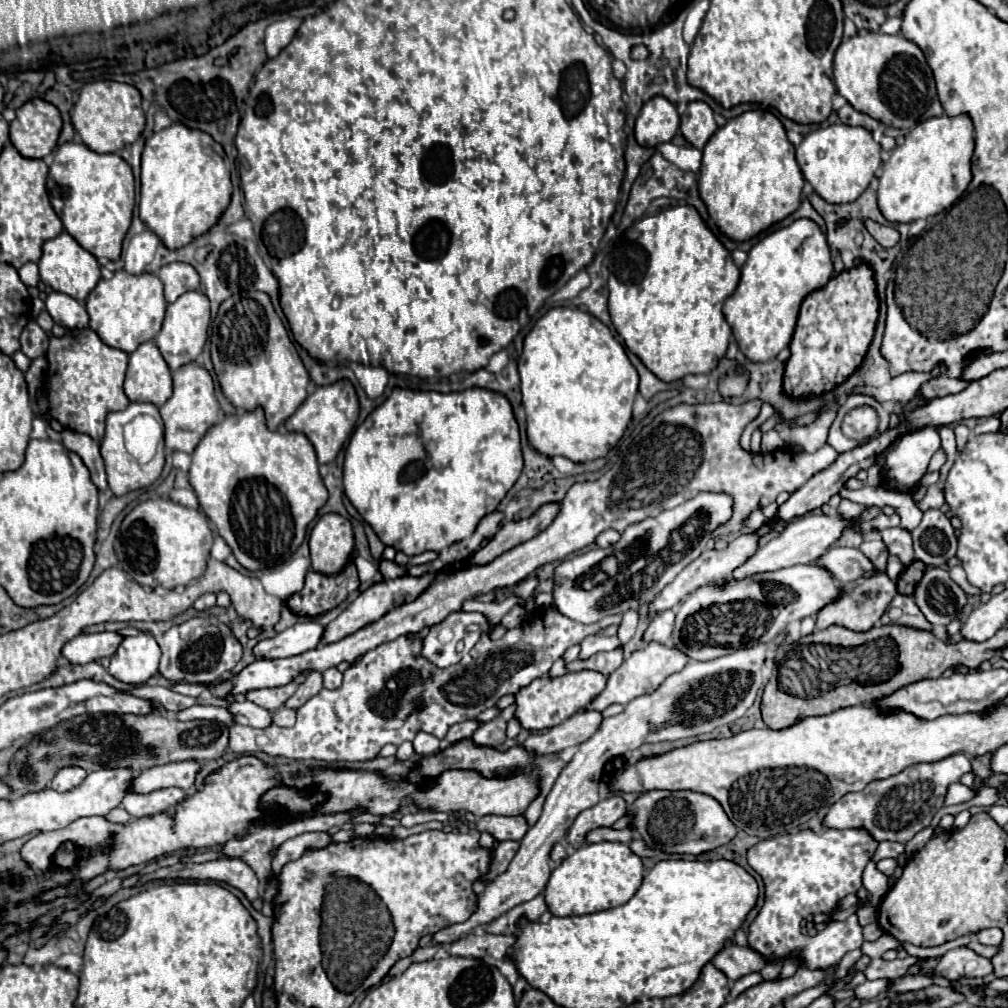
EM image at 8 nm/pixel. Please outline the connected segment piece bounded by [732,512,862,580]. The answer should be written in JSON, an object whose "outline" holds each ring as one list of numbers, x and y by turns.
{"outline":[[808,512,800,518,794,518,792,522,786,524,786,528,780,536,772,538,766,546,758,548,756,554,750,556,750,560,746,560,746,564,742,564,742,568,736,568,732,572,732,576,736,580,742,580,742,576,750,576,754,572,778,570,778,568,788,568,788,566,796,566,796,564,810,564,810,560,814,560,814,556,822,556,822,552,826,552,826,548,832,546,846,528,858,524,860,520,862,520,862,516,844,518,844,516,840,516,840,512,836,512,836,514]]}

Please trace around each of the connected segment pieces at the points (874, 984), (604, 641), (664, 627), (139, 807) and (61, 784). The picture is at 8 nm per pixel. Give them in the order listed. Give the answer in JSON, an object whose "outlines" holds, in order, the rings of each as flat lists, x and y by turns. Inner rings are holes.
{"outlines":[[[886,978,866,980,864,984,856,986,854,992,856,992,856,998,860,998,860,1000,864,1000,864,998,876,998,878,994,882,994,882,992,888,990,888,984,890,984,890,980,886,980]],[[586,636,582,640,582,650,580,650,580,660,586,660,598,652,604,652,604,650,616,650,620,646,620,640,618,636,612,636,612,638,606,638,606,636]],[[666,610,662,614,658,614,650,624,648,630,644,634,644,640,658,640,660,644,666,644,672,638,672,630,674,630,674,610]],[[160,788,152,790,148,794,138,794,138,792,128,792,122,800,122,808,132,816,132,818,142,818,142,816,154,816,160,812,170,810,178,802,186,798,186,792,180,788]],[[66,766,62,770,58,770,58,774,52,778,50,788,56,792,68,792,72,788,76,788,84,778,86,778,86,770,80,766]]]}

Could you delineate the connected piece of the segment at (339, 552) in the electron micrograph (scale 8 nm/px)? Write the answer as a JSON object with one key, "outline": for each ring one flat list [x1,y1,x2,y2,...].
{"outline":[[330,512,316,520,310,532,312,568,322,574,338,574,354,554,354,532,348,518]]}

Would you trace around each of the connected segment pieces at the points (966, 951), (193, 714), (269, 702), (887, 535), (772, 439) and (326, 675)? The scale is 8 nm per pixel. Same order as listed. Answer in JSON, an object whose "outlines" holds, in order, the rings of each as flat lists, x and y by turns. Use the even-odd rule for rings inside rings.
{"outlines":[[[960,946,954,950,948,950,944,956,940,956,936,974,944,978,960,978,960,976,986,976,992,972,990,958,984,958,970,950,968,946]],[[200,704,176,712,176,718,178,720,196,720,196,718,198,720,218,720,224,724,232,722,232,716,230,716,230,712,226,712,226,708,222,708,222,706,200,706]],[[292,680,284,686,276,686,276,688,258,688,258,690,248,690,244,696,246,700,266,708,266,710,276,710,282,708,284,702,294,694,294,690,298,688,298,682]],[[886,528,880,532,880,536,882,536,888,552,892,556,898,556,898,560,902,562,902,568,908,568,914,562,910,532,906,532,902,528]],[[776,430,764,432,764,438,762,438,762,450,764,452,772,452,772,450,782,448,782,446,784,446,784,440,780,438,780,434]],[[338,668,324,670,322,678,324,678,324,686,326,688,338,688,338,684,342,684,342,672]]]}

